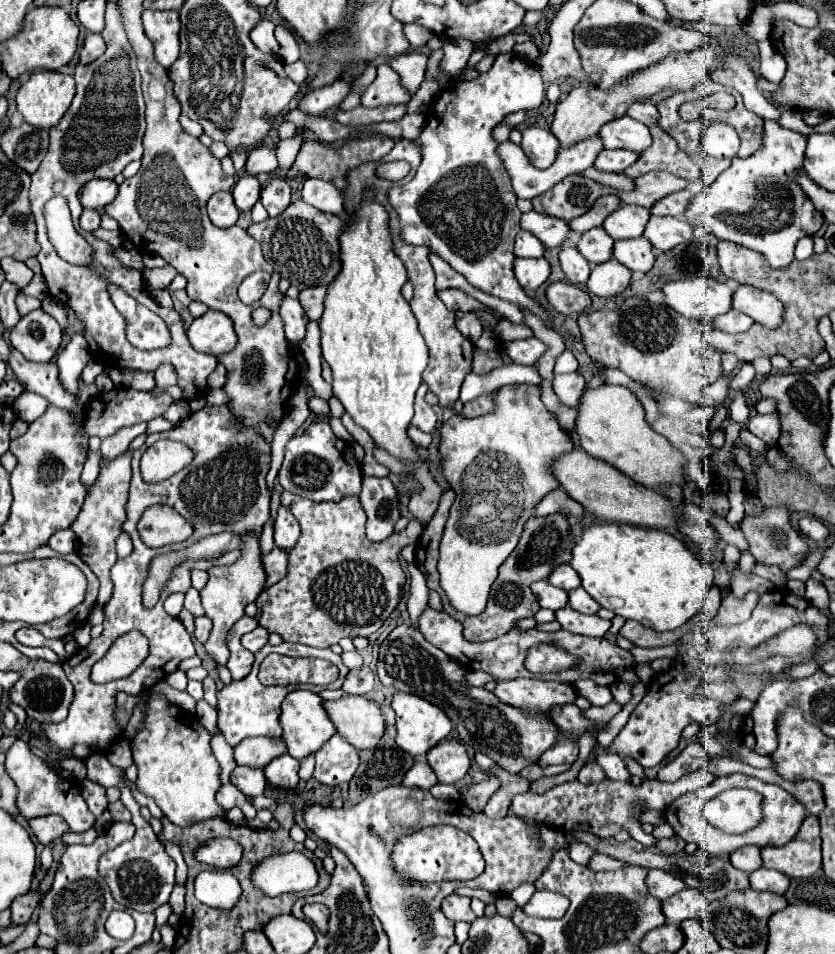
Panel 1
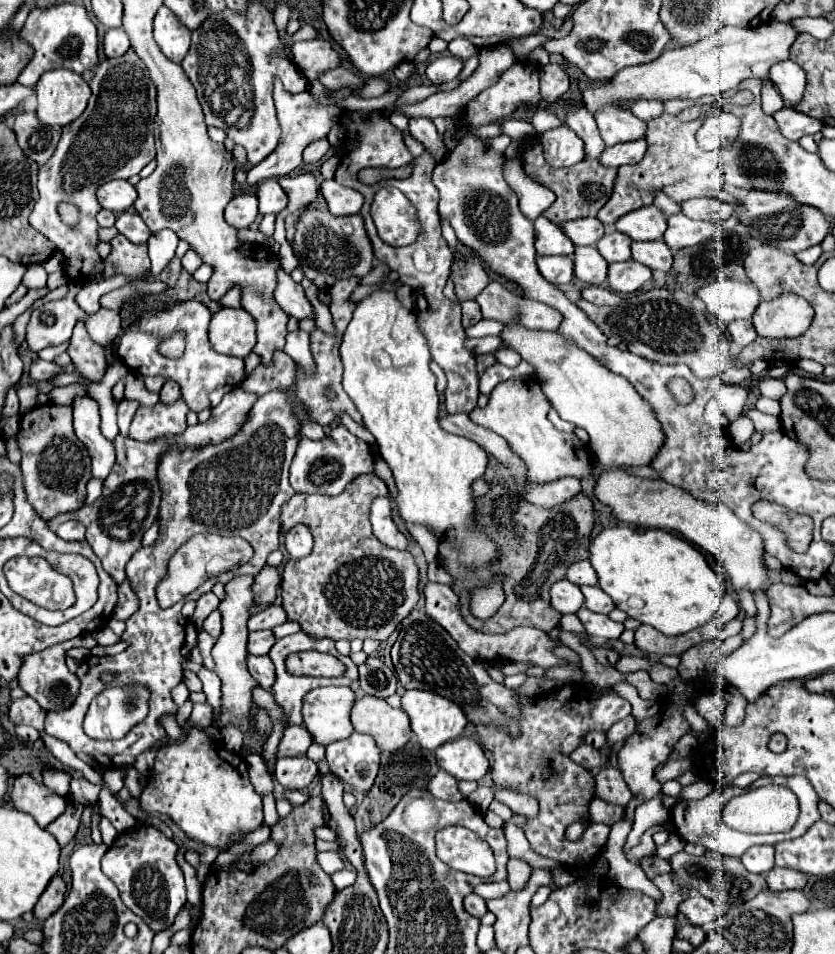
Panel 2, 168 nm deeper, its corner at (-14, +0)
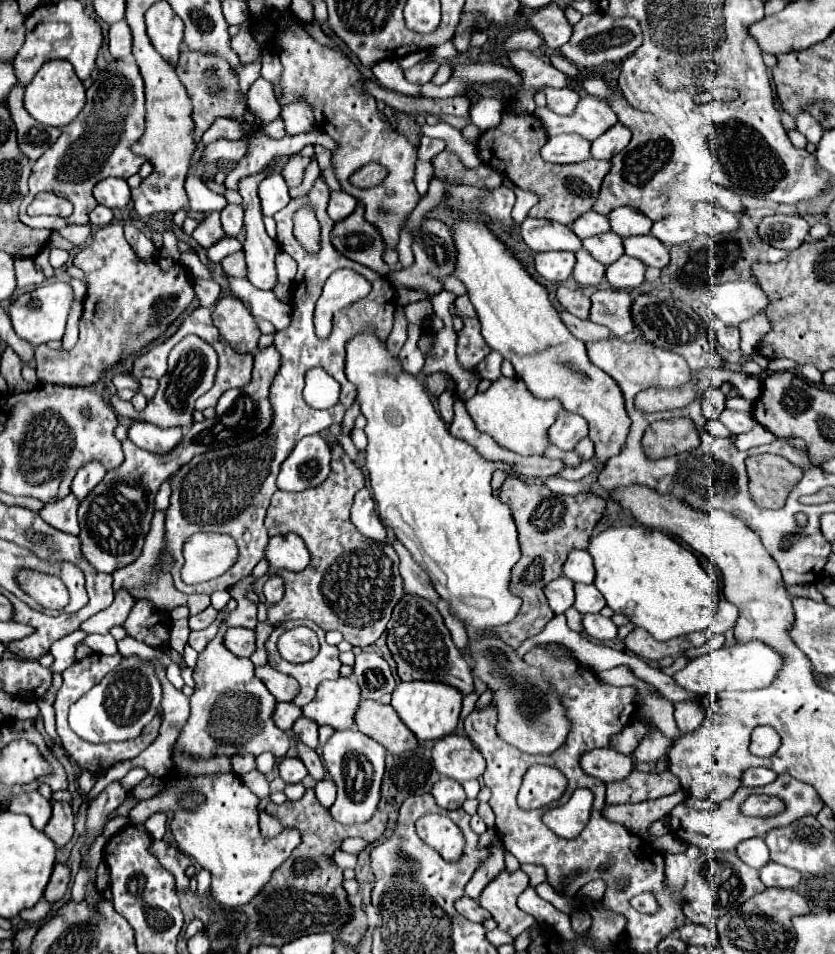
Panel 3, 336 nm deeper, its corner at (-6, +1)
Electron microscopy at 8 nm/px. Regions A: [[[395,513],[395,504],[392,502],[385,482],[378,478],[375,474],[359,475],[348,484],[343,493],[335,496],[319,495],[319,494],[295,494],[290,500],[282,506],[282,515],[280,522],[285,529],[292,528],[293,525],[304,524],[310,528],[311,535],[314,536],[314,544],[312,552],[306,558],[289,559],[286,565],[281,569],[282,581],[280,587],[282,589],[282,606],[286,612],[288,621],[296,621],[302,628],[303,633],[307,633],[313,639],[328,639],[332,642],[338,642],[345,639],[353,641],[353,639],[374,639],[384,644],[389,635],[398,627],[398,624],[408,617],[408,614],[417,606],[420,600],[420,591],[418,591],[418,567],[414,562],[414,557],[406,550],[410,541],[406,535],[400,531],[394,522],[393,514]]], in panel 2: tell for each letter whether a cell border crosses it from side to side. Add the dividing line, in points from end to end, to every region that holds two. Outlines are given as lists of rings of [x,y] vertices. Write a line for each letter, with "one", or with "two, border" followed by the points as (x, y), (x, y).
A: two, border (388, 496), (378, 496), (370, 504), (370, 526), (373, 534), (387, 546), (405, 550)

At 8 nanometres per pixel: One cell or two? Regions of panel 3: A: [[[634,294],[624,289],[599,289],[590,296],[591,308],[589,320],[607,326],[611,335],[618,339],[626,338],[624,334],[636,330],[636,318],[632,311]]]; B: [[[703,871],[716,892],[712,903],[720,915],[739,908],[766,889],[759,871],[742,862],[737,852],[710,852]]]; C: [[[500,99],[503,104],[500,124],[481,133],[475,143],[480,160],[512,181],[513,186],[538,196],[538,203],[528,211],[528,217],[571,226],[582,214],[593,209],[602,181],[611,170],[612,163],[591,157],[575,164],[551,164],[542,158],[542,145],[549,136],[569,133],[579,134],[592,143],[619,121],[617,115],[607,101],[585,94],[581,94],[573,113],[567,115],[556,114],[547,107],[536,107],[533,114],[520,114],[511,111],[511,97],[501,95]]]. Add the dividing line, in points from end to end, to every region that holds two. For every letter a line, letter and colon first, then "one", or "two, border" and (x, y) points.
A: one
B: one
C: two, border (533, 114), (541, 124), (549, 135)

